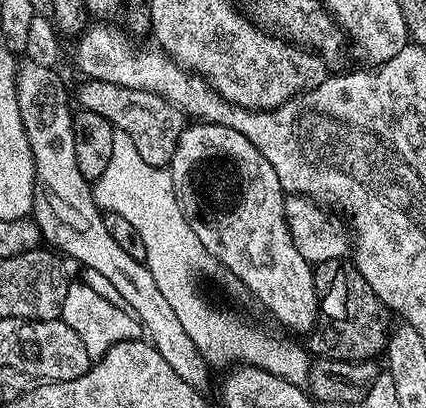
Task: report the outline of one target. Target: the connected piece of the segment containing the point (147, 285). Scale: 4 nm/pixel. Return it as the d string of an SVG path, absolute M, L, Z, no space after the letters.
M23 60L18 66L16 79L20 119L34 155L36 192L33 212L39 213L36 220L42 241L59 254L67 253L84 268L95 269L118 292L117 298L138 318L139 326L150 344L160 351L164 363L168 363L184 383L196 390L205 390L210 381L208 363L200 351L196 351L196 343L188 339L172 306L156 287L156 279L152 279L152 271L146 262L132 259L132 255L108 235L103 210L94 202L91 182L86 181L84 175L80 175L80 167L76 167L76 139L72 135L74 113L69 105L72 97L69 92L66 94L66 85L58 72L57 68L40 67L40 63Z

